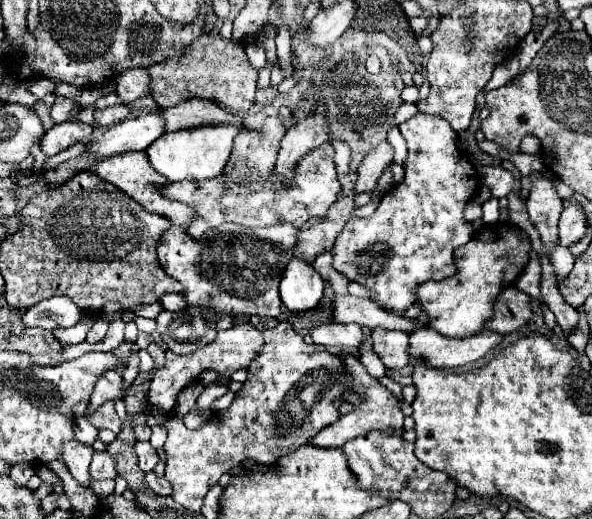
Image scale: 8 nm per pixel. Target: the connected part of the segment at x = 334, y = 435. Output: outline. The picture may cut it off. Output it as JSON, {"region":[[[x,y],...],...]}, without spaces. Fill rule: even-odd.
{"region":[[[342,353],[340,357],[340,363],[348,369],[348,375],[352,379],[352,393],[356,393],[362,401],[358,405],[354,405],[354,409],[348,413],[348,415],[342,415],[338,421],[334,421],[332,425],[324,427],[318,435],[314,435],[308,443],[314,445],[314,447],[326,447],[326,449],[332,449],[332,447],[342,447],[346,441],[352,441],[360,435],[366,435],[370,431],[386,431],[386,433],[394,433],[394,431],[400,431],[402,429],[402,423],[404,423],[404,413],[396,401],[396,397],[380,385],[380,381],[376,381],[374,377],[368,375],[366,367],[360,363],[360,359],[356,355],[350,355],[350,353]]]}

